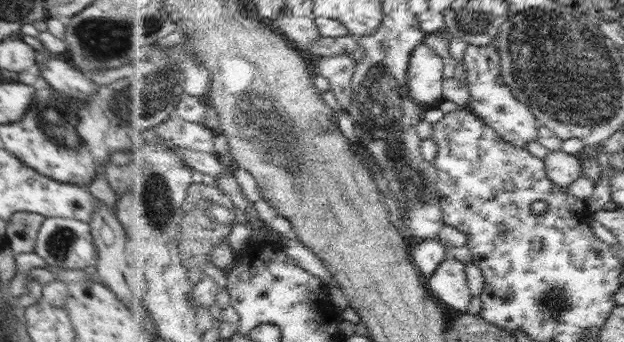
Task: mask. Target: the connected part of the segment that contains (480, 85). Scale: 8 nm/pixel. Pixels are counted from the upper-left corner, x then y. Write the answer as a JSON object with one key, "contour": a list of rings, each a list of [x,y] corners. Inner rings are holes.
{"contour":[[[498,43],[488,46],[471,44],[462,61],[467,72],[467,82],[472,92],[472,111],[488,122],[505,140],[518,147],[526,147],[530,142],[538,141],[538,132],[542,123],[507,83],[503,75],[503,56]]]}

